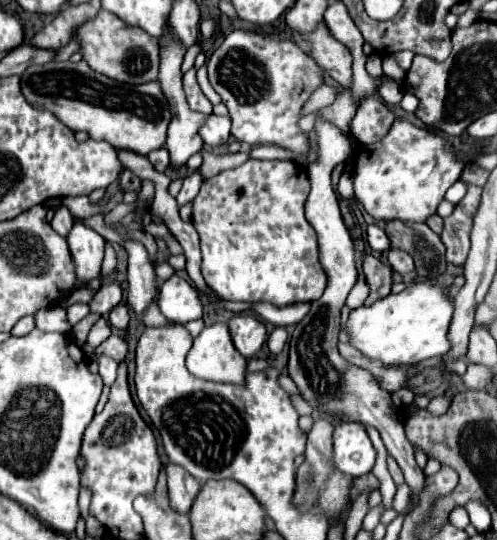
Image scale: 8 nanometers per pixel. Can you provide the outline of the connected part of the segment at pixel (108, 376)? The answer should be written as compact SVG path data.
M102 357L98 363L100 363L100 377L102 377L104 385L110 387L110 385L116 381L116 369L118 369L118 363L116 363L114 359L110 359L110 357Z

